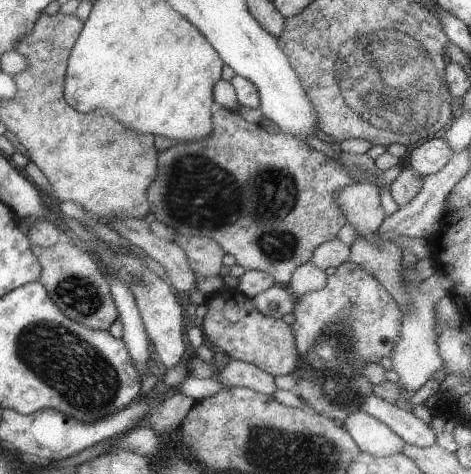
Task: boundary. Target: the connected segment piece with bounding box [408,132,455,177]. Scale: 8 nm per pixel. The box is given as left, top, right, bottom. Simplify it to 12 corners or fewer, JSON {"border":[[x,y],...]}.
{"border":[[444,132],[411,148],[417,176],[439,172],[455,151]]}

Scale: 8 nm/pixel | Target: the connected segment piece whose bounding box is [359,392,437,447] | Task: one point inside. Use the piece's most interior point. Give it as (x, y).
(413, 431)

